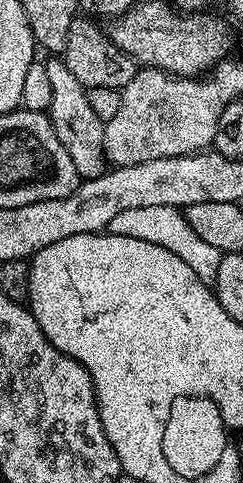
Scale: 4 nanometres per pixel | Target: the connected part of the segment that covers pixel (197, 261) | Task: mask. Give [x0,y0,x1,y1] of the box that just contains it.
[107,205,223,284]

